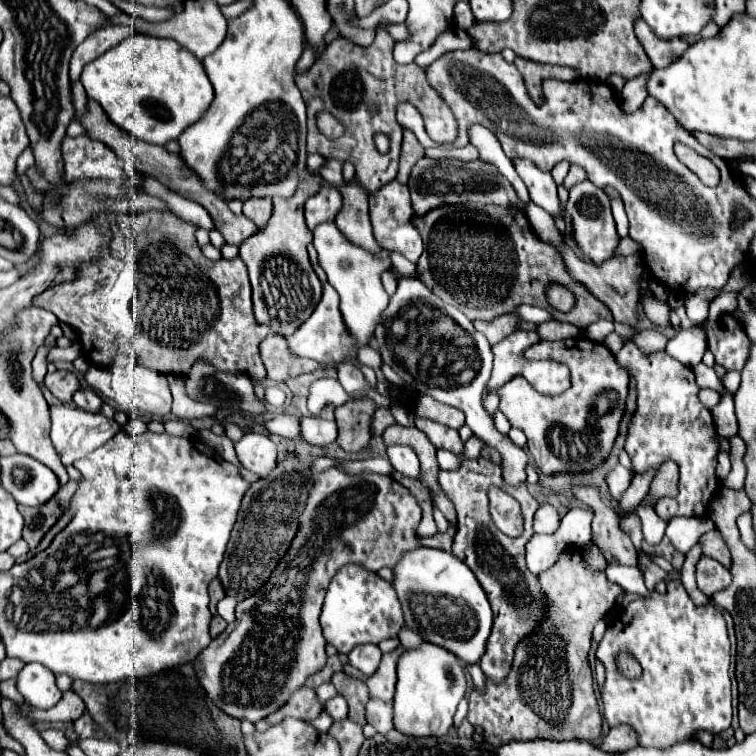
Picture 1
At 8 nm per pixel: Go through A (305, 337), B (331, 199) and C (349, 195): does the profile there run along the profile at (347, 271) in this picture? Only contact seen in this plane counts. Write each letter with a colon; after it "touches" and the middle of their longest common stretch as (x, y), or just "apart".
A: touches (341, 314)
B: touches (322, 222)
C: touches (353, 242)

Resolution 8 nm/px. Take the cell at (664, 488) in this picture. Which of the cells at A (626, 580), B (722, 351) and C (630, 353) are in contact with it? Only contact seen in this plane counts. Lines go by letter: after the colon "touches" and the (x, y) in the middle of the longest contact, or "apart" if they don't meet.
A: apart
B: apart
C: touches (677, 481)

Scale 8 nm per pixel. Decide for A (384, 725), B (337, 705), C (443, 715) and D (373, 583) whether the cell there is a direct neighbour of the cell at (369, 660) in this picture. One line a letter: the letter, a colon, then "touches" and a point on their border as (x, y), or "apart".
A: apart
B: apart
C: apart
D: touches (361, 644)

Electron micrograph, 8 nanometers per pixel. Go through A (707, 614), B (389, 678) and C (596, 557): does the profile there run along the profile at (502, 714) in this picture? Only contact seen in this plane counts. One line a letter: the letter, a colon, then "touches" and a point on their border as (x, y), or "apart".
A: touches (601, 709)
B: apart
C: touches (588, 562)

